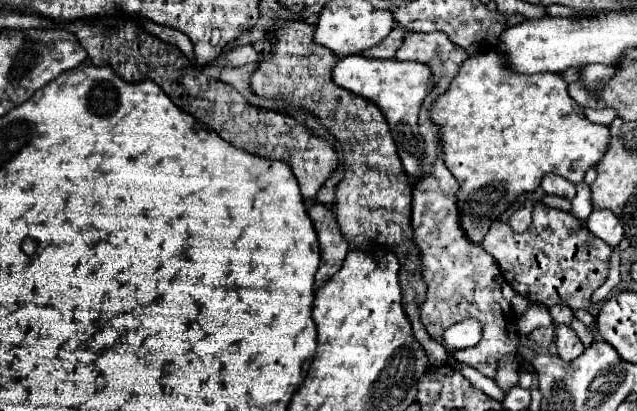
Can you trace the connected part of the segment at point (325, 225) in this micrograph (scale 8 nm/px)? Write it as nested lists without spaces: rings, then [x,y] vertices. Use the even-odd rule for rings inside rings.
[[[313,202],[309,206],[309,216],[315,224],[319,244],[321,244],[321,266],[315,274],[315,288],[319,288],[329,276],[341,270],[347,250],[351,248],[347,238],[341,234],[335,222],[335,216],[329,216],[329,214],[331,214],[331,208],[327,208],[325,204]]]

